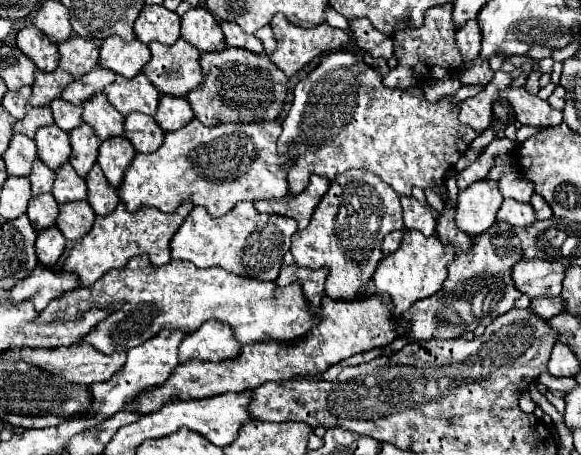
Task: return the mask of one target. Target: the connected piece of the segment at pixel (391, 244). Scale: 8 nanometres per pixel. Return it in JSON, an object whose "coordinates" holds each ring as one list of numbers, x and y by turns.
{"coordinates":[[397,230,397,232,393,232,393,234,387,234,387,236,385,236,385,240,383,240,383,254,385,254,385,256,397,250,397,246,401,244,403,234,405,234,405,230]]}

